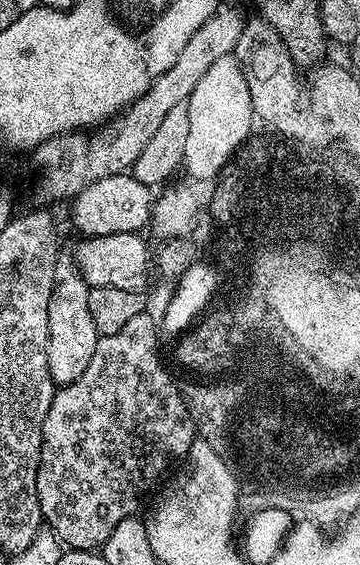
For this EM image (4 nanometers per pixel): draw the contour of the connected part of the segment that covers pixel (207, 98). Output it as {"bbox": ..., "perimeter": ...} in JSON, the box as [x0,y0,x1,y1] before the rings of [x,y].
{"bbox":[184,54,256,179],"perimeter":[[[233,54],[220,58],[204,73],[184,106],[190,130],[184,145],[185,174],[198,179],[216,179],[223,167],[235,158],[243,136],[255,130],[256,116],[242,64]]]}

